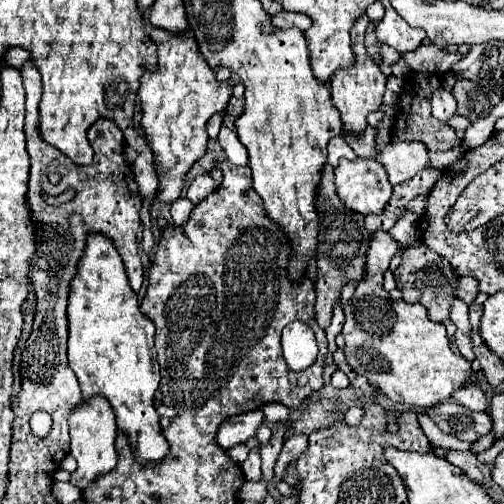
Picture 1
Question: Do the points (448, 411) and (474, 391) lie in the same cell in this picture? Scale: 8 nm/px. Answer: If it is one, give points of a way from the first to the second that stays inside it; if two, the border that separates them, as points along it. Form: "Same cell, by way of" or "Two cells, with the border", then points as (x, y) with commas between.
Two cells, with the border (452, 399), (454, 401), (457, 401), (459, 404), (462, 404), (463, 406), (470, 408), (472, 411), (489, 413)

